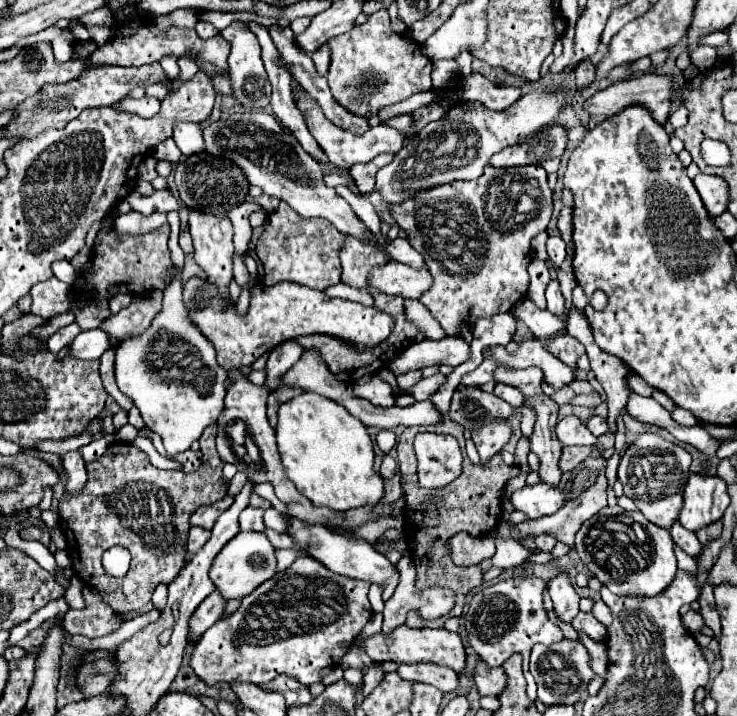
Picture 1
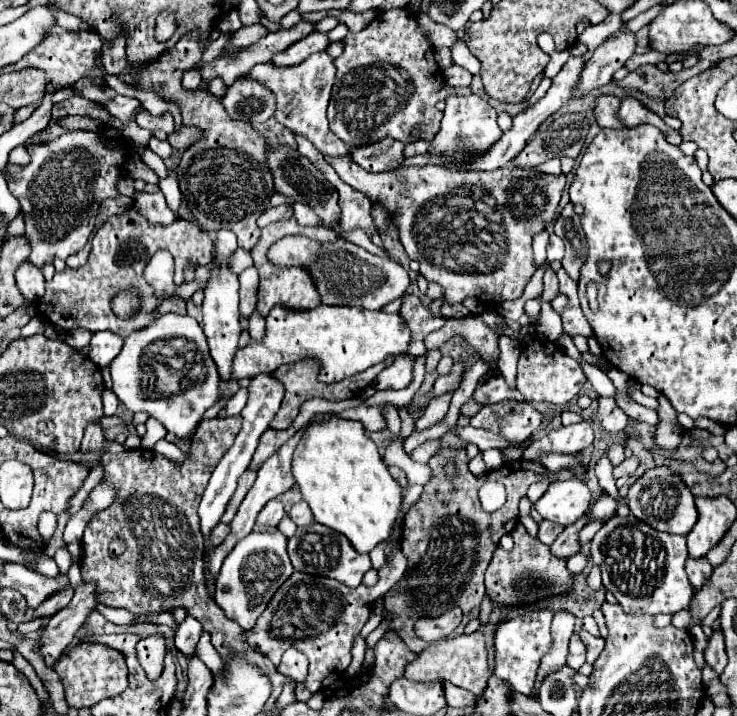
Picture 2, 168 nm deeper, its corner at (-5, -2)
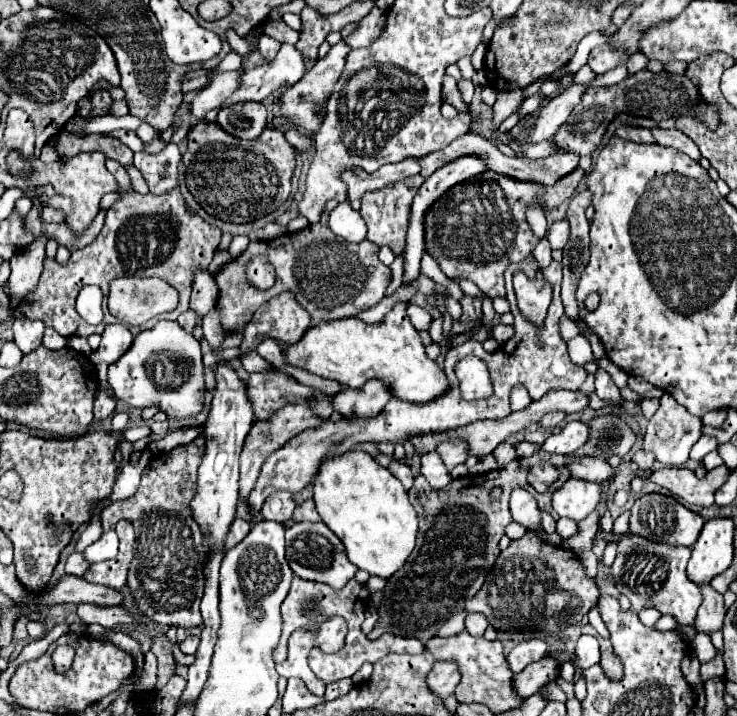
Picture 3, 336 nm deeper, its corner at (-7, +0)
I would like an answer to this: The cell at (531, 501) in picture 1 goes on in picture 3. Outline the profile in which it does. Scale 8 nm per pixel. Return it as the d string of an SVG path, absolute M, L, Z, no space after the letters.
M569 478L559 490L555 490L553 510L559 518L571 518L575 522L581 522L597 508L599 500L599 484Z

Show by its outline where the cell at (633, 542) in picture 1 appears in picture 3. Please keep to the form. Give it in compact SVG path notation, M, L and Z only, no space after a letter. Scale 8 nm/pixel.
M619 534L619 538L611 542L617 546L617 558L611 566L611 576L617 590L631 600L631 612L639 614L643 608L657 608L661 614L671 614L681 626L687 626L695 620L701 604L701 592L685 574L687 560L691 556L689 548L653 542L639 534L631 534L631 538Z

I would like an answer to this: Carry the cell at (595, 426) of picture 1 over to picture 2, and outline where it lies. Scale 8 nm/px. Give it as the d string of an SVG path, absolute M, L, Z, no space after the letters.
M599 396L599 412L597 412L597 418L601 422L601 426L607 430L607 432L621 432L625 430L627 426L627 414L615 404L613 398L603 398Z

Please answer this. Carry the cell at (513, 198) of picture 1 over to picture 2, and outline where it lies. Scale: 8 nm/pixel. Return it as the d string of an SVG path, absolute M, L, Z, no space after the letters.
M323 154L329 164L337 170L339 178L345 180L355 190L367 194L371 200L379 200L399 222L401 244L411 260L421 264L421 276L427 282L443 286L445 298L431 302L429 310L439 314L443 302L459 304L465 296L479 298L485 302L493 298L493 304L503 300L515 300L523 294L529 278L537 270L531 250L531 238L545 228L545 224L555 220L555 212L567 184L567 176L549 176L537 170L523 170L517 166L499 168L495 172L455 172L443 170L443 166L409 166L393 172L371 174L363 170L353 158L329 158Z

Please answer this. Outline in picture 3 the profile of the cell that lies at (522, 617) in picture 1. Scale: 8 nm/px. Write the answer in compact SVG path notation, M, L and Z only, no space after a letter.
M531 638L531 640L523 640L519 642L507 656L509 662L509 670L511 672L521 672L525 666L529 666L531 662L541 660L547 654L547 642L541 638Z

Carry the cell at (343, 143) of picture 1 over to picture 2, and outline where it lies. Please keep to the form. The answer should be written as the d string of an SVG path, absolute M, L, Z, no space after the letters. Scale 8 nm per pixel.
M313 54L303 64L291 68L277 68L271 64L257 64L241 78L253 78L261 82L267 90L275 94L275 120L281 122L293 134L305 136L317 150L327 152L331 156L347 154L345 144L327 128L327 104L331 98L331 88L335 80L335 60L327 54Z

